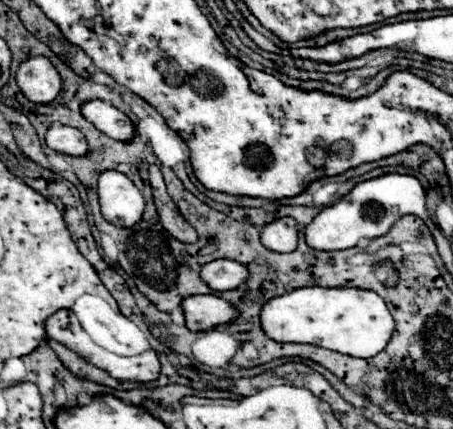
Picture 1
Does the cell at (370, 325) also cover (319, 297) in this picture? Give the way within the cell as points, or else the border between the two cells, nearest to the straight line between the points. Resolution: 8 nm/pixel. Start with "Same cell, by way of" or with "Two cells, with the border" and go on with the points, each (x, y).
Same cell, by way of (347, 303)

